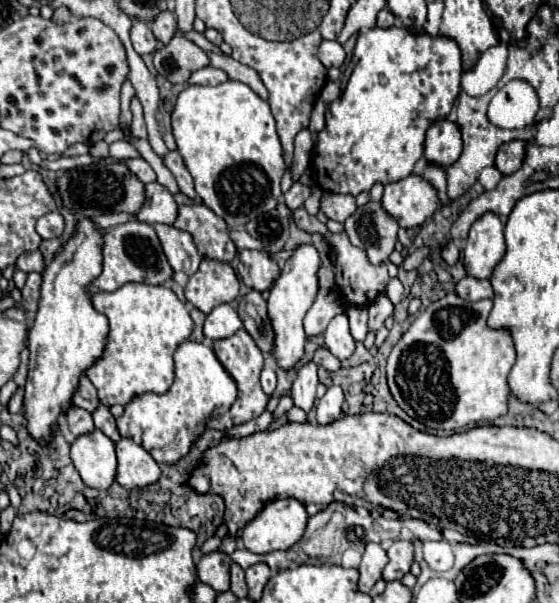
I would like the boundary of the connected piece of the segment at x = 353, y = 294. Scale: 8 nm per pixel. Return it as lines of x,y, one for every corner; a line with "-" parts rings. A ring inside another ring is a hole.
299,207
299,209
293,211
293,219
295,219
295,223
297,223
299,229
303,229
303,231
307,231
307,233
319,233
319,235
325,239
325,243
331,247
331,251
335,253
335,263
333,263
335,287
341,289
343,299
349,299
349,305
367,307
367,305
371,305
371,301
375,301
375,297
377,297
381,291
385,291
385,287
387,287
387,283
389,283
387,265
385,265
385,263
383,263
383,265
371,265
371,263
367,261
367,255
363,253
363,249
351,245
351,241
349,241
349,237
347,237
345,231
343,231
343,233
337,233
337,235
329,233
329,229
327,229
317,217
307,215
307,211
305,211
303,207

